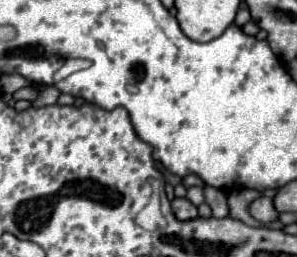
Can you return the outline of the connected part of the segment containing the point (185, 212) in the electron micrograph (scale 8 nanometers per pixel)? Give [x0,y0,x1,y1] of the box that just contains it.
[171,197,197,221]

